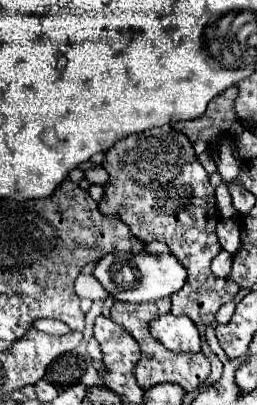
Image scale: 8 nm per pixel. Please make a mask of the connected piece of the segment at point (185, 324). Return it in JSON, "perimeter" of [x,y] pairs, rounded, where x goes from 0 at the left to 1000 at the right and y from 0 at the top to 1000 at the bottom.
{"perimeter":[[[642,775],[634,785],[595,790],[580,815],[603,840],[619,840],[650,864],[665,864],[681,874],[782,869],[774,815],[735,785],[712,785],[712,780],[689,785],[673,775]]]}

